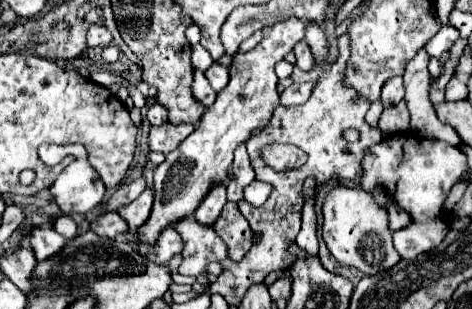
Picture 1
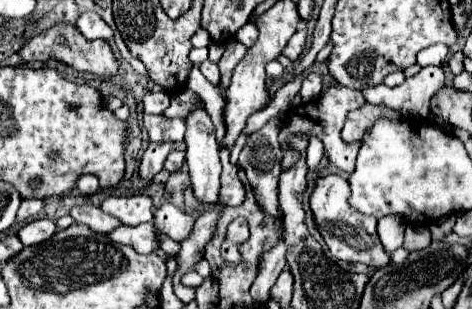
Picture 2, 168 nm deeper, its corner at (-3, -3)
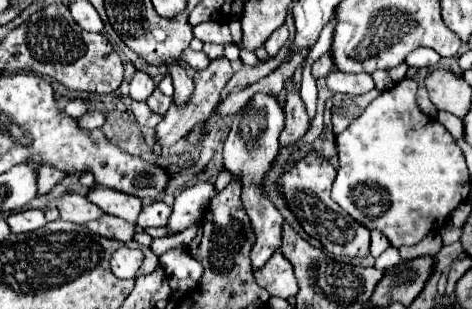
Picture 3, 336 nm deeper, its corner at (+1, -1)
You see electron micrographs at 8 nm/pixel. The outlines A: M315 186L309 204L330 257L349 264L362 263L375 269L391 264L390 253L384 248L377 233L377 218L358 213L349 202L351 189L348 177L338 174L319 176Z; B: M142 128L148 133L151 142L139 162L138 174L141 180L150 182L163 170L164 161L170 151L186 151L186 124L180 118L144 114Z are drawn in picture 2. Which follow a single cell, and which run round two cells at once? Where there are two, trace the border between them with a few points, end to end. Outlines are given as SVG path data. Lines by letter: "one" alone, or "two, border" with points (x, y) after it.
A: one
B: two, border (151, 142), (168, 141), (184, 142)

